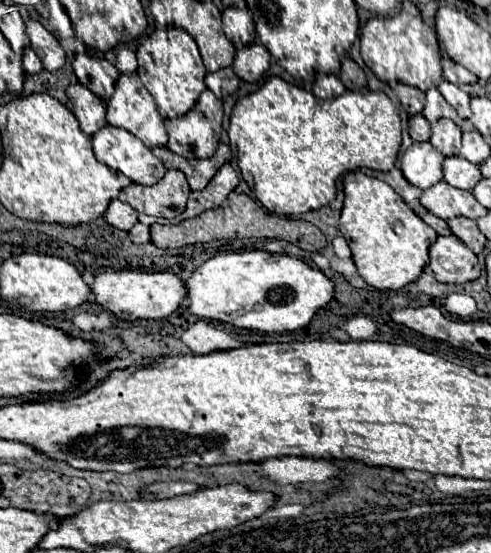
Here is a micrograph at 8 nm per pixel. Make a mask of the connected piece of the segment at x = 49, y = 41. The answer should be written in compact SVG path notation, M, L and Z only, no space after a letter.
M30 19L26 23L26 33L30 37L32 49L36 49L36 55L40 57L46 71L58 71L64 67L64 49L60 47L58 39L42 27L40 21Z

